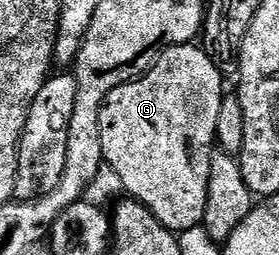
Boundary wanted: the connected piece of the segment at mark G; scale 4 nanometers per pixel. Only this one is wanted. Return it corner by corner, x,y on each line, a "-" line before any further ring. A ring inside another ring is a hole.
196,43
166,48
142,76
107,94
101,107
101,141
104,161
122,179
124,191
138,200
165,228
180,234
205,223
211,182
211,162
217,144
219,110
225,101
226,81
204,47

